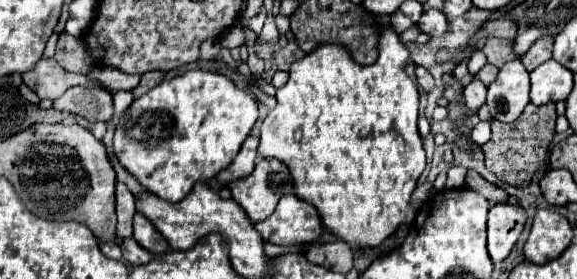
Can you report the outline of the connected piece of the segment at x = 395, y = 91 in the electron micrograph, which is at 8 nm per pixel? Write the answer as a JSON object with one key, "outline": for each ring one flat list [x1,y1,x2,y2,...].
{"outline":[[386,29,384,31,384,37,380,37,380,55,378,55,378,61,374,65,368,65,368,67,352,63,352,57,350,57,350,53,344,47,338,47,338,45,320,45,314,53,310,53,304,59,292,63,288,83,276,91,278,103,276,103,276,107,268,113,268,117,262,123,258,153,262,157,266,157,266,159,274,157,274,159,282,161,290,169,292,181,294,181,294,195,298,199,314,205,318,215,320,215,320,219,322,219,322,225,328,227,334,235,338,235,342,241,346,241,352,247,378,247,402,223,408,223,408,221,412,223,414,215,416,215,416,209,412,207,410,199,412,199,412,191,416,189,416,181,420,179,420,175,422,175,422,171,426,167,426,153,424,153,422,137,420,137,418,125,416,125,420,95,418,95,418,89,416,89,416,83,406,75,406,61,408,61,408,49,400,43,398,33,394,29]]}

